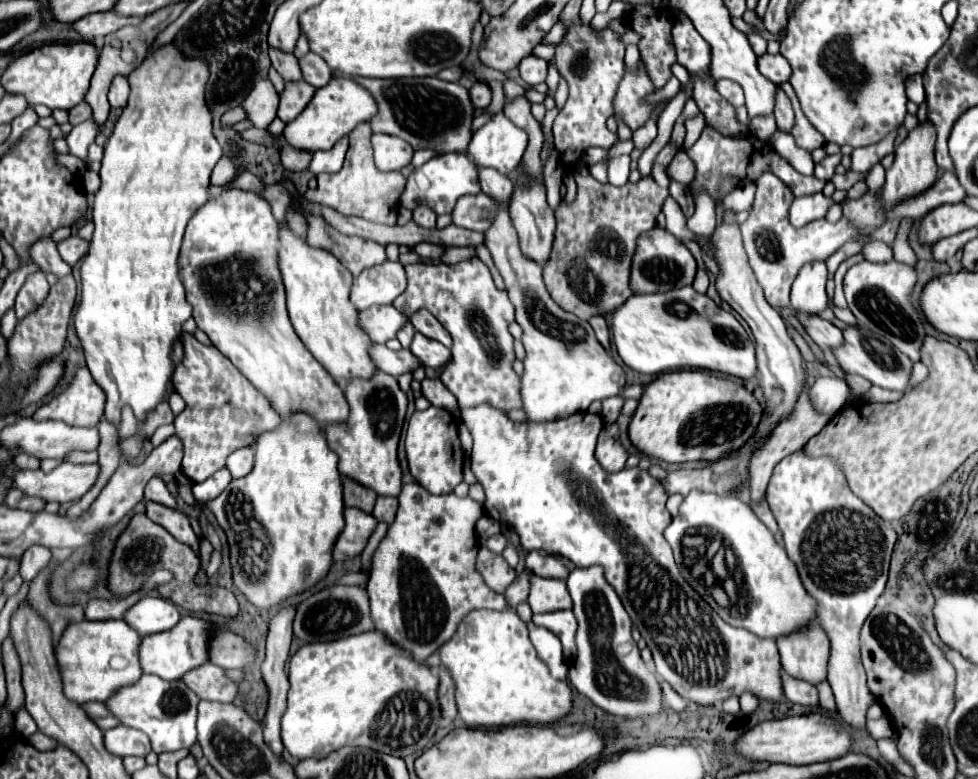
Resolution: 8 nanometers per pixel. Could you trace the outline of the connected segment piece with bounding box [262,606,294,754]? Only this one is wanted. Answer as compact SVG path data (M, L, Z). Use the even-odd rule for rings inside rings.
M294 606L280 610L278 616L274 616L266 640L266 660L262 664L262 676L268 684L270 692L270 702L268 702L268 712L264 718L264 742L272 748L272 752L282 754L282 738L280 738L280 718L286 708L286 694L288 694L288 676L286 676L286 660L288 660L288 650L290 650L290 640L292 640L292 620L294 620Z

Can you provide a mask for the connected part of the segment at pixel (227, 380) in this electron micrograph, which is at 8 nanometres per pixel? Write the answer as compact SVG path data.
M184 334L184 360L182 364L176 368L172 382L176 386L176 392L184 398L186 408L182 414L176 416L174 426L176 426L176 434L184 444L184 460L182 460L182 474L188 476L190 482L204 482L206 478L210 478L214 472L218 472L220 468L226 466L226 458L242 446L252 446L256 442L256 436L260 436L260 432L278 428L282 418L276 416L276 410L270 406L270 402L240 374L240 370L226 360L220 350L216 350L214 346L206 346L200 344L192 334Z

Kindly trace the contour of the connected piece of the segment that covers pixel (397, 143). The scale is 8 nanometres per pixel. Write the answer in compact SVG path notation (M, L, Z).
M374 134L372 146L374 146L374 162L384 172L402 170L412 162L414 148L406 140L400 140L398 136Z

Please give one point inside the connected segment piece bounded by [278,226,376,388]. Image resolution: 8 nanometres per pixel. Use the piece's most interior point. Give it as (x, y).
(317, 285)

